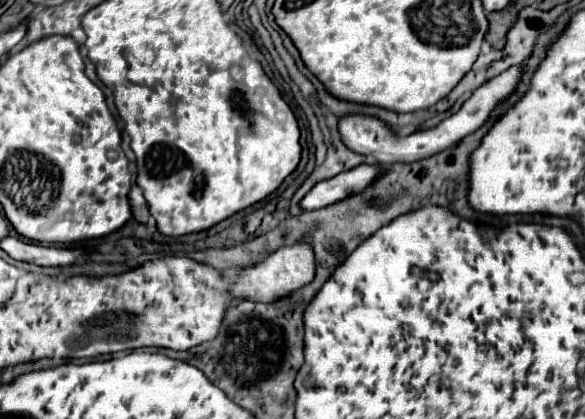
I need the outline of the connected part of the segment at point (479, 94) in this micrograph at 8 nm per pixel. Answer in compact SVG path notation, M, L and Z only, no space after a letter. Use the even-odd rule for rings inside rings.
M512 66L510 70L502 72L502 76L496 76L494 80L488 80L482 88L478 88L464 104L462 108L452 114L450 118L442 120L436 128L432 130L424 130L424 132L416 132L410 136L398 136L394 134L382 120L378 118L368 118L368 116L346 116L338 120L340 126L340 134L342 140L348 148L352 148L354 152L366 154L366 156L374 156L376 160L384 162L384 164L396 164L396 162L414 162L414 160L422 160L432 156L434 152L442 152L450 146L454 146L460 138L464 138L466 134L474 132L476 128L480 128L484 124L484 120L488 118L488 114L494 110L496 102L510 96L520 80L522 74L522 66Z

